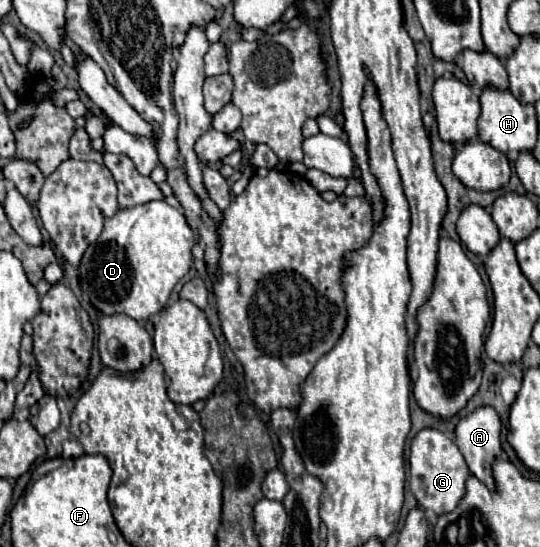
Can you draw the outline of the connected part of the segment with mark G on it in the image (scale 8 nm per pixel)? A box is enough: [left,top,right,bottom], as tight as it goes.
[410,430,470,516]

